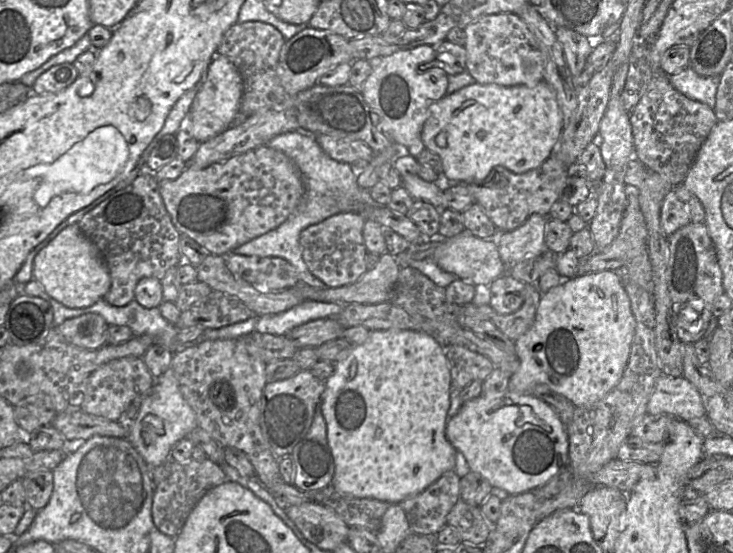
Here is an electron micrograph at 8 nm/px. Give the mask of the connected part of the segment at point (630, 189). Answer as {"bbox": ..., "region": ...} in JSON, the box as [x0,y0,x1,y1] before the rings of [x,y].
{"bbox":[578,184,648,275],"region":[[[626,184],[625,193],[626,208],[618,235],[607,247],[581,258],[578,275],[617,270],[643,251],[648,251],[648,229],[640,207],[640,189]]]}

